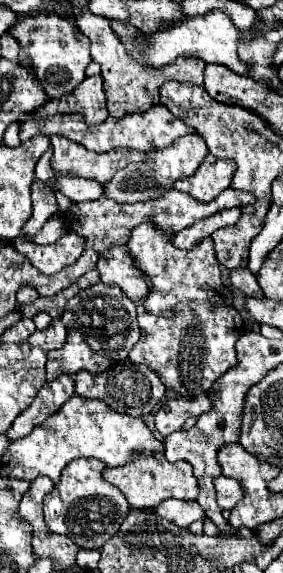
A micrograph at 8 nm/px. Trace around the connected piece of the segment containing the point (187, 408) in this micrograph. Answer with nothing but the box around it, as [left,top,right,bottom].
[156,393,214,435]

